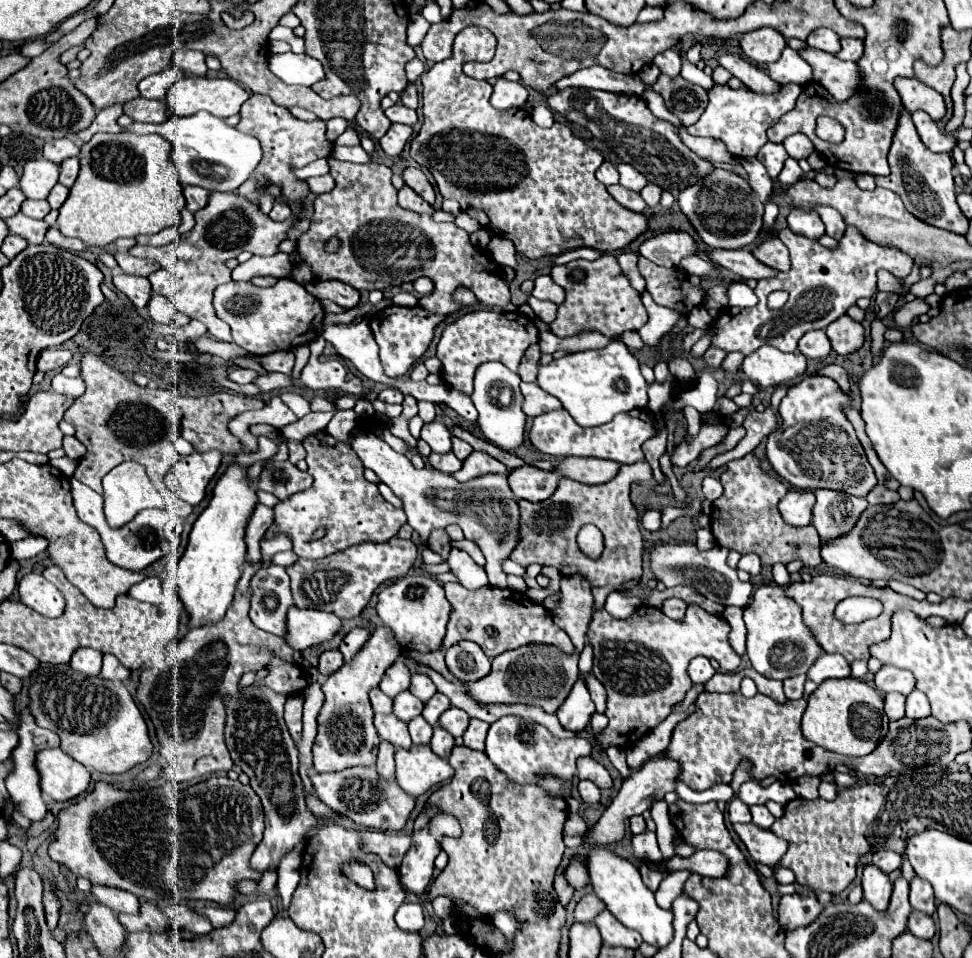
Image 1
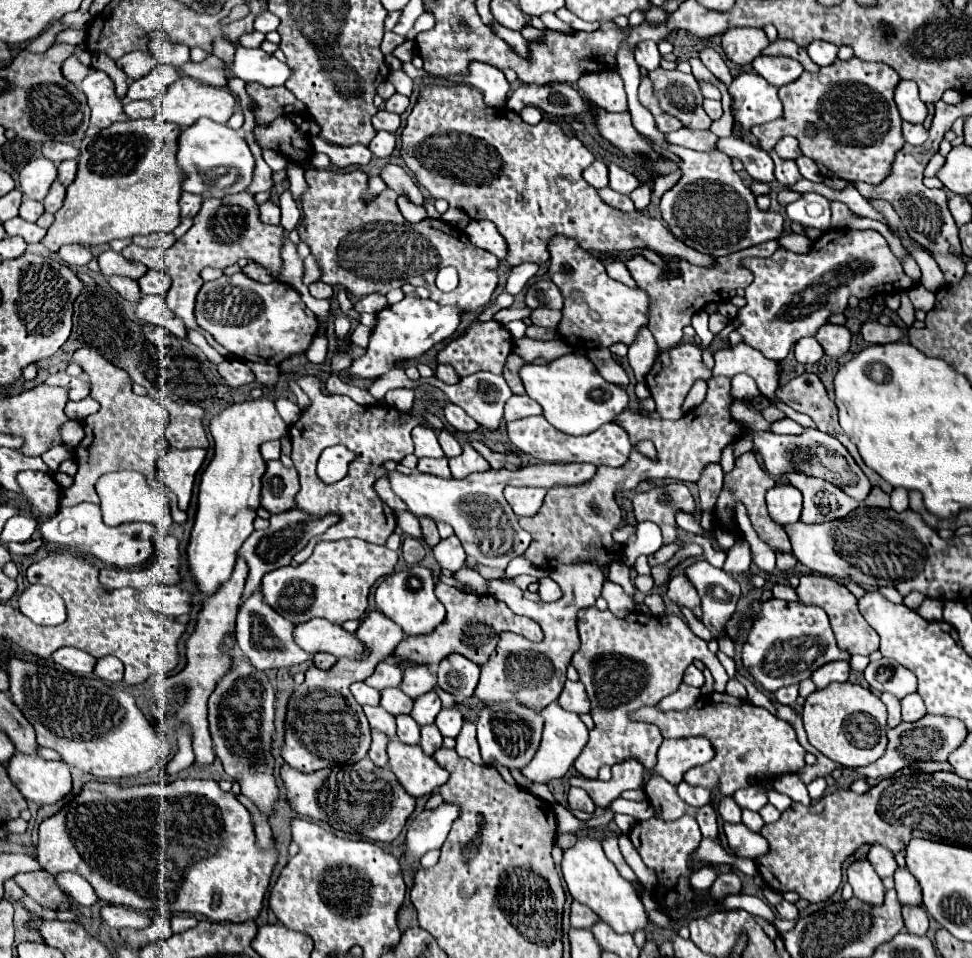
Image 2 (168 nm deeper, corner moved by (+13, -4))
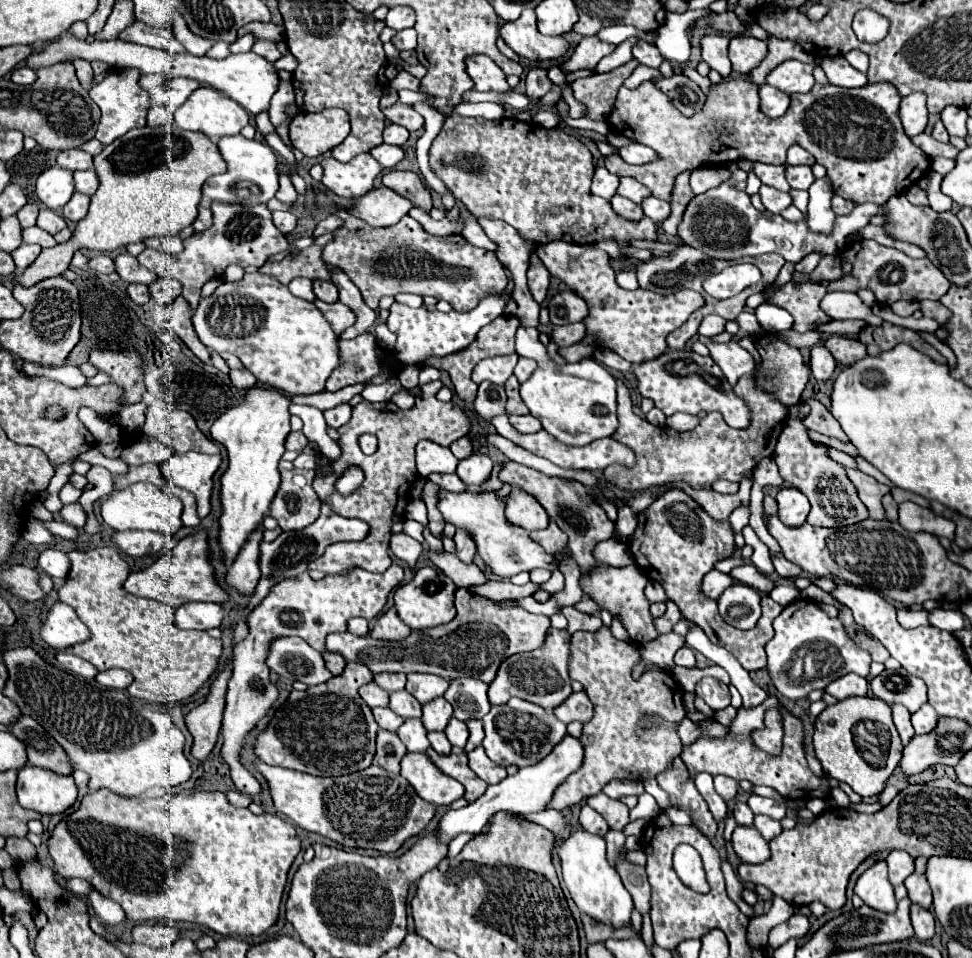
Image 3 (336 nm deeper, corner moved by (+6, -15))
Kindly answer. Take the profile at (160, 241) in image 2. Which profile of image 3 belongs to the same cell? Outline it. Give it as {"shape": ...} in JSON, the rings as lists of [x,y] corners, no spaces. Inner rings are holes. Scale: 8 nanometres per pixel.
{"shape":[[[164,236],[164,238],[160,238],[160,242],[162,242],[162,250],[168,254],[180,254],[184,250],[184,242],[180,238]]]}

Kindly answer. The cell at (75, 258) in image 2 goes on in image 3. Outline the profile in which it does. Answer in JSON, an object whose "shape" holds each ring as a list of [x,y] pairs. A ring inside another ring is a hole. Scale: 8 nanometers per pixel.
{"shape":[[[104,254],[90,258],[90,260],[88,260],[88,266],[90,266],[92,270],[96,270],[98,274],[110,274],[110,272],[114,272],[114,262],[112,262],[112,258],[108,258],[108,256],[104,256]]]}

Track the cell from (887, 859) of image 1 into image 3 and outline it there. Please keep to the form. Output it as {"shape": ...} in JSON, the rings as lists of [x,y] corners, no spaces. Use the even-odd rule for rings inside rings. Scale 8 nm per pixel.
{"shape":[[[892,850],[886,858],[886,864],[888,864],[888,880],[892,886],[902,884],[914,872],[914,858],[902,850]]]}

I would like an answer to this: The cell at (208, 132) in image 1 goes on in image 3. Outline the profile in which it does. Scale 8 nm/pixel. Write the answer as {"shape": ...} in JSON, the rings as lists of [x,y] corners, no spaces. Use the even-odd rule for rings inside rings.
{"shape":[[[242,134],[236,136],[222,136],[218,140],[218,150],[228,166],[224,174],[210,176],[204,186],[202,194],[208,202],[226,202],[226,204],[244,204],[244,206],[256,206],[260,202],[268,202],[274,198],[278,190],[278,160],[270,146],[258,142],[258,140],[246,140]]]}

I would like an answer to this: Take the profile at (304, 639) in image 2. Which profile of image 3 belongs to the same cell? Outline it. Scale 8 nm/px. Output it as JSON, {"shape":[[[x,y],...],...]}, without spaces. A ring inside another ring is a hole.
{"shape":[[[458,588],[454,594],[456,616],[444,626],[430,628],[428,632],[412,632],[402,644],[400,642],[382,642],[370,636],[354,636],[350,632],[344,634],[328,634],[326,650],[338,652],[346,662],[366,664],[372,674],[382,672],[426,672],[436,674],[446,680],[470,676],[480,678],[490,684],[496,676],[498,666],[512,654],[530,652],[544,646],[546,630],[550,626],[548,616],[536,616],[518,606],[496,606],[492,600],[486,600],[468,588]]]}

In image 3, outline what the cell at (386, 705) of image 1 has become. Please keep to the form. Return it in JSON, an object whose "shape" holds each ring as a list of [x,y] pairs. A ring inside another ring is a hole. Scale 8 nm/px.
{"shape":[[[374,682],[364,684],[360,688],[360,696],[362,700],[370,706],[370,708],[378,708],[378,706],[388,706],[388,692],[384,692],[382,688],[378,688]]]}

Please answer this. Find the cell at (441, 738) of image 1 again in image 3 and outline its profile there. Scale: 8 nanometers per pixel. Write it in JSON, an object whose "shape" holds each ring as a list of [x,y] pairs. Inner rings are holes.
{"shape":[[[428,732],[428,740],[438,754],[450,754],[450,742],[444,732]]]}

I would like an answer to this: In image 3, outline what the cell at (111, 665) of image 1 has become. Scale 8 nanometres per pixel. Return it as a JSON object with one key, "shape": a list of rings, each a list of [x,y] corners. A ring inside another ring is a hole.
{"shape":[[[104,670],[98,672],[96,682],[106,686],[106,688],[116,688],[116,690],[126,690],[128,684],[132,682],[132,676],[126,670]]]}

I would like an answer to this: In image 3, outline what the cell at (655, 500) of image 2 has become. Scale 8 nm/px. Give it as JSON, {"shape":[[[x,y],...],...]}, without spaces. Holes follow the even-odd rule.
{"shape":[[[670,490],[670,496],[664,502],[664,506],[662,504],[656,506],[654,502],[650,508],[640,512],[638,524],[640,526],[634,532],[634,542],[630,544],[630,548],[638,552],[636,554],[638,562],[644,560],[660,574],[660,584],[664,586],[668,598],[678,604],[684,618],[696,622],[714,644],[724,646],[728,652],[732,652],[744,670],[752,672],[764,668],[766,666],[764,646],[774,636],[772,620],[782,612],[782,606],[768,596],[762,597],[762,614],[758,624],[752,630],[738,630],[722,620],[716,608],[716,600],[710,600],[702,596],[702,592],[698,592],[698,580],[702,580],[702,576],[712,570],[714,562],[732,556],[736,548],[734,534],[730,532],[730,524],[718,522],[714,518],[710,520],[710,516],[702,510],[702,506],[680,490]],[[652,524],[664,524],[664,526],[652,526]]]}

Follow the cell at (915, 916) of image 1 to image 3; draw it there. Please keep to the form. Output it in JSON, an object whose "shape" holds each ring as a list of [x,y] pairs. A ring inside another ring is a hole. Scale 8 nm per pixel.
{"shape":[[[914,904],[912,912],[910,912],[910,918],[912,918],[916,938],[922,940],[922,942],[930,942],[934,938],[934,916],[932,916],[932,912],[924,910],[924,908],[918,908]]]}

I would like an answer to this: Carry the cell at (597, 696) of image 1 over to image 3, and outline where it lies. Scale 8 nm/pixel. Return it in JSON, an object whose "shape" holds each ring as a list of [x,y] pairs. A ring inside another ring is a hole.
{"shape":[[[572,692],[558,708],[554,708],[554,716],[564,724],[582,722],[586,724],[592,716],[592,702],[586,692]]]}

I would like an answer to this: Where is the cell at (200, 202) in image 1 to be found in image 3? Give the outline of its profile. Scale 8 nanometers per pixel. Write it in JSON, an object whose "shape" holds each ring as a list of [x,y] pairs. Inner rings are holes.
{"shape":[[[200,206],[200,208],[198,208],[198,218],[194,220],[192,226],[194,226],[196,232],[202,232],[202,230],[210,228],[210,226],[212,226],[212,212],[210,212],[210,208]]]}

